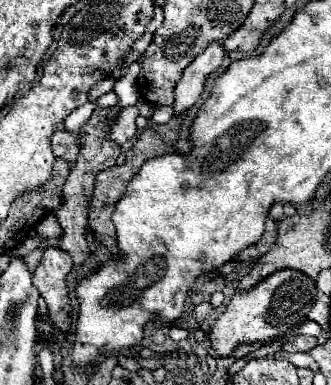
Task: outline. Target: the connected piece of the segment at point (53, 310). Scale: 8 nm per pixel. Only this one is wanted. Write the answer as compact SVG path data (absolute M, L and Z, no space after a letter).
M46 248L40 266L34 270L34 286L40 290L48 304L48 318L56 330L66 334L70 330L70 300L68 300L68 274L72 260L60 248Z

